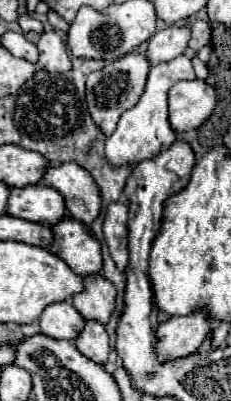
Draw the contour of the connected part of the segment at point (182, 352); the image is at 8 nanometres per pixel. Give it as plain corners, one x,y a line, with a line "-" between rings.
205,307
185,317
169,317
157,329
157,357
161,361
187,357
199,349
207,335
211,335
211,315

